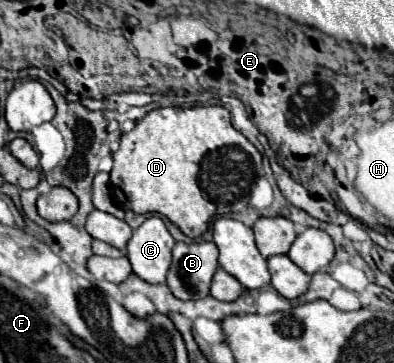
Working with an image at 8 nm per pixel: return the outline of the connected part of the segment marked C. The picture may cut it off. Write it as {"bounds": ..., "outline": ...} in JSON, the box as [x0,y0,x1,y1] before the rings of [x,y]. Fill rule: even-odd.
{"bounds":[128,215,174,283],"outline":[[[158,215],[148,217],[128,241],[128,259],[134,273],[148,283],[164,283],[174,243],[164,221]]]}

